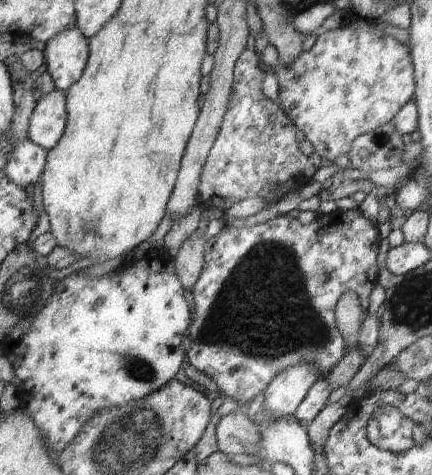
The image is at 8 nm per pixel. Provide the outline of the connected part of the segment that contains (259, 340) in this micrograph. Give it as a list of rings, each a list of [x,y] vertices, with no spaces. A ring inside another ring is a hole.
[[[334,210],[329,214],[320,214],[312,223],[302,225],[297,219],[286,214],[283,216],[269,219],[266,223],[253,226],[226,226],[222,232],[212,237],[205,237],[207,246],[203,253],[203,264],[200,275],[191,289],[192,299],[194,300],[194,314],[191,315],[191,322],[187,329],[187,337],[190,339],[190,349],[185,354],[190,365],[196,367],[212,379],[219,387],[219,392],[224,396],[230,397],[238,404],[242,405],[252,401],[254,396],[260,394],[268,387],[268,384],[276,377],[279,371],[287,367],[302,362],[310,362],[321,377],[325,372],[331,369],[341,361],[342,357],[349,350],[346,340],[342,337],[338,329],[334,311],[335,304],[345,294],[345,292],[355,292],[359,297],[359,302],[364,311],[368,311],[368,297],[377,279],[377,249],[379,241],[382,239],[381,230],[378,225],[374,225],[370,220],[364,219],[364,216],[358,211]]]

